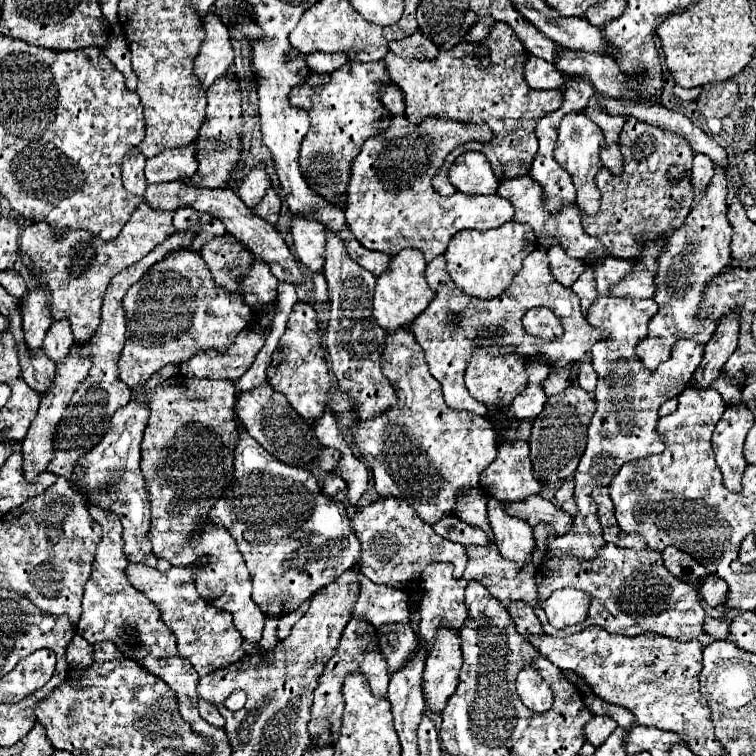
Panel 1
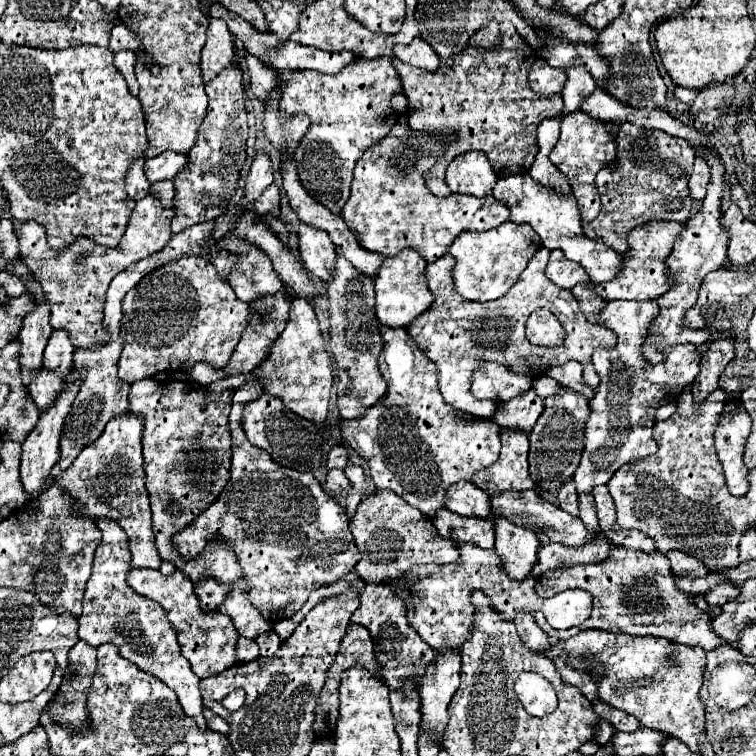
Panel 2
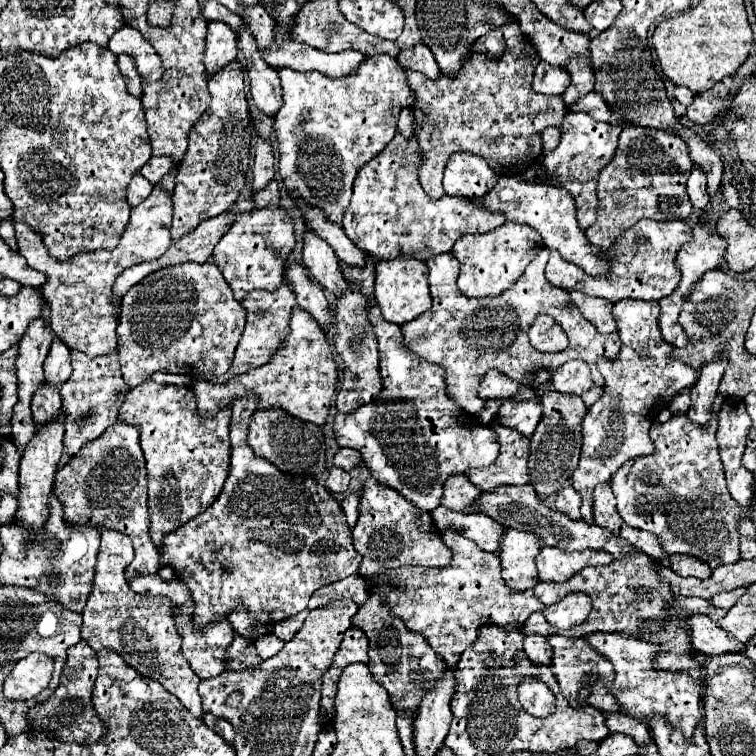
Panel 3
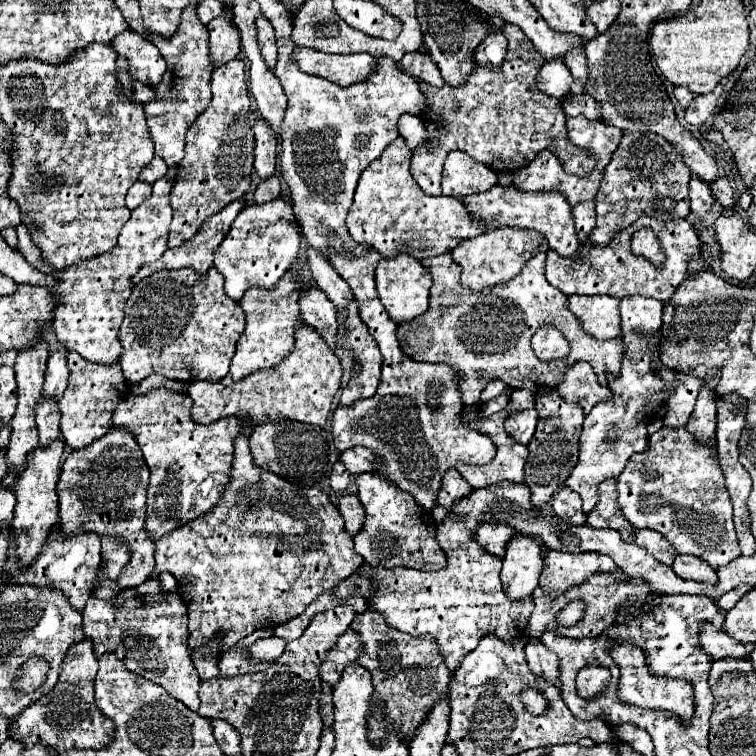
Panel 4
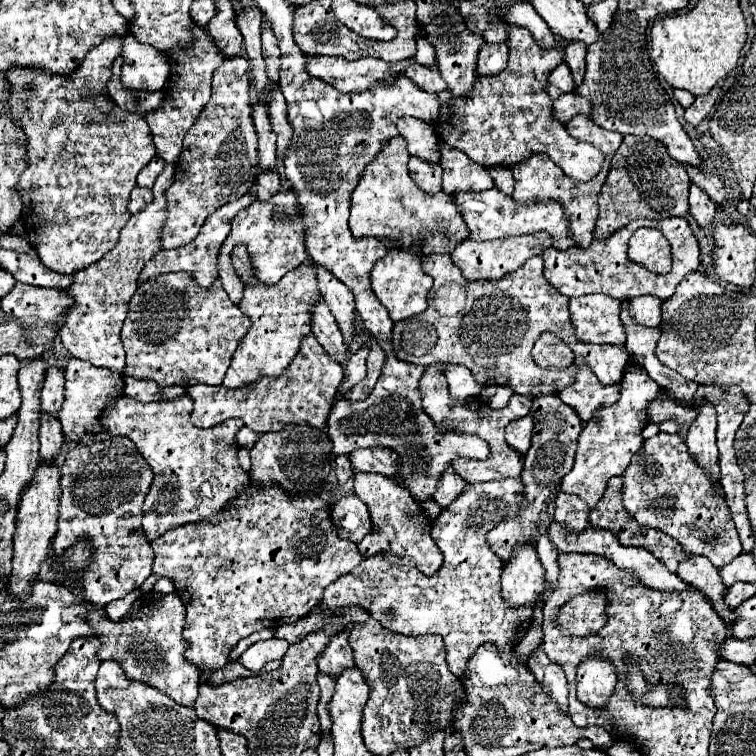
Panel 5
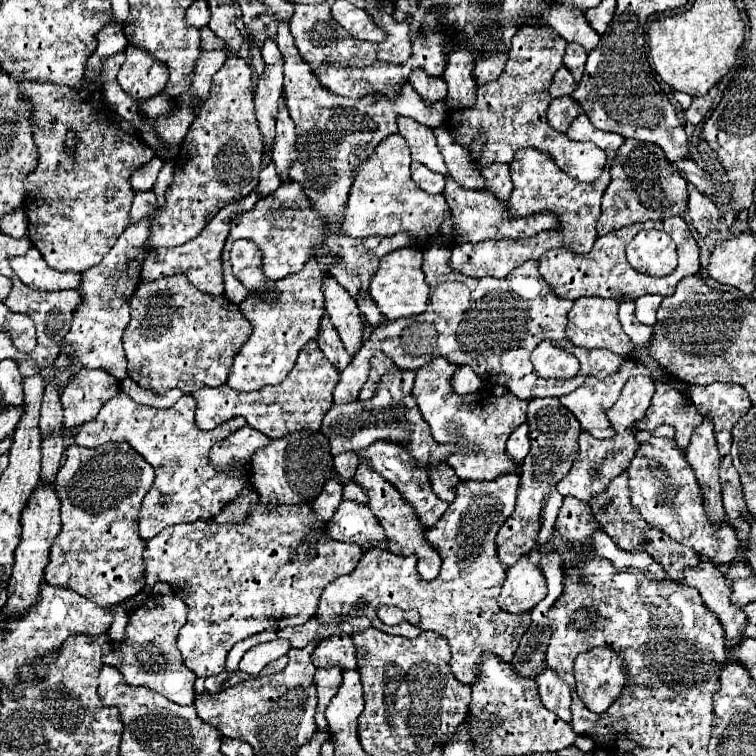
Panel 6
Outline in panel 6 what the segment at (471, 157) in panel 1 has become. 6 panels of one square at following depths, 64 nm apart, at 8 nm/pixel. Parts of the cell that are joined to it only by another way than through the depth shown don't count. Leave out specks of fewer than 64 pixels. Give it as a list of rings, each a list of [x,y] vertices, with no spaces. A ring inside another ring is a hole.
[[[444,126],[436,128],[434,134],[436,134],[438,148],[444,156],[444,162],[448,166],[448,178],[452,178],[458,186],[466,190],[484,190],[486,180],[480,174],[478,164],[474,164],[474,160],[470,158],[470,154],[452,140],[450,132]]]

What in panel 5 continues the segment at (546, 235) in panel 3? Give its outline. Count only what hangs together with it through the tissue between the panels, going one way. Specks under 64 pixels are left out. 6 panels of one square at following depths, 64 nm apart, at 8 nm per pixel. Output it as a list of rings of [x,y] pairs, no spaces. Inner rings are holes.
[[[490,188],[484,192],[460,192],[460,196],[454,196],[464,222],[470,228],[470,238],[472,240],[494,240],[500,236],[518,236],[518,234],[532,234],[532,232],[548,232],[552,236],[552,246],[558,250],[568,250],[574,246],[564,206],[558,200],[534,200],[528,204],[516,202],[512,196],[500,192],[498,188]]]

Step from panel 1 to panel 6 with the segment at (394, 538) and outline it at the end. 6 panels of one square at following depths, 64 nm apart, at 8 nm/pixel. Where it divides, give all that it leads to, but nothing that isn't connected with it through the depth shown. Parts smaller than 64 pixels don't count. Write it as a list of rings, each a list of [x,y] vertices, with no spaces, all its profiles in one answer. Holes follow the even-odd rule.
[[[360,464],[358,470],[356,470],[356,476],[354,476],[354,482],[366,492],[368,496],[368,508],[374,512],[374,516],[378,518],[380,526],[384,528],[386,532],[386,540],[378,542],[376,546],[378,548],[386,548],[390,550],[392,554],[414,554],[418,556],[418,574],[424,578],[424,580],[432,580],[438,576],[440,572],[440,564],[442,564],[442,558],[438,556],[438,552],[432,548],[432,544],[428,544],[428,540],[424,538],[424,526],[422,526],[422,520],[416,516],[416,512],[412,510],[412,504],[408,504],[404,500],[404,496],[386,480],[382,478],[378,472],[372,472],[368,468],[368,464]]]

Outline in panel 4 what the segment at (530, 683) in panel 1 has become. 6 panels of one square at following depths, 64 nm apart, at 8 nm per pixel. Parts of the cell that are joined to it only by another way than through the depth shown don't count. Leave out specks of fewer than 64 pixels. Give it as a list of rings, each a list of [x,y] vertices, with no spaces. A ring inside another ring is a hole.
[[[532,686],[524,688],[524,690],[520,692],[520,700],[522,700],[524,708],[526,708],[528,712],[536,714],[536,716],[540,716],[540,714],[544,714],[544,712],[548,710],[548,698],[546,698],[544,692],[538,690],[538,688],[532,688]]]

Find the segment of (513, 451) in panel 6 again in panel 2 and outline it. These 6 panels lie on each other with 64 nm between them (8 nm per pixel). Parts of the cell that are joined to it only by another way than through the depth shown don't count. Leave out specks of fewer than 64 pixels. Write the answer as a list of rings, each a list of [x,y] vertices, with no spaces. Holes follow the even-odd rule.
[[[530,388],[528,392],[512,398],[508,404],[502,404],[496,410],[492,420],[498,426],[516,428],[516,430],[522,430],[528,434],[534,428],[542,410],[544,410],[544,400],[534,392],[534,388]]]

